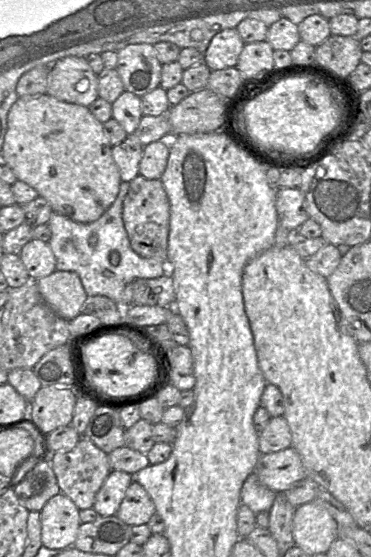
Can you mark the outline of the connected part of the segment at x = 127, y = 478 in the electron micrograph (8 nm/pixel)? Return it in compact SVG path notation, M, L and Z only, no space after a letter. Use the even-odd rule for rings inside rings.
M112 470L96 494L92 508L100 517L116 515L132 481L134 481L133 475Z

